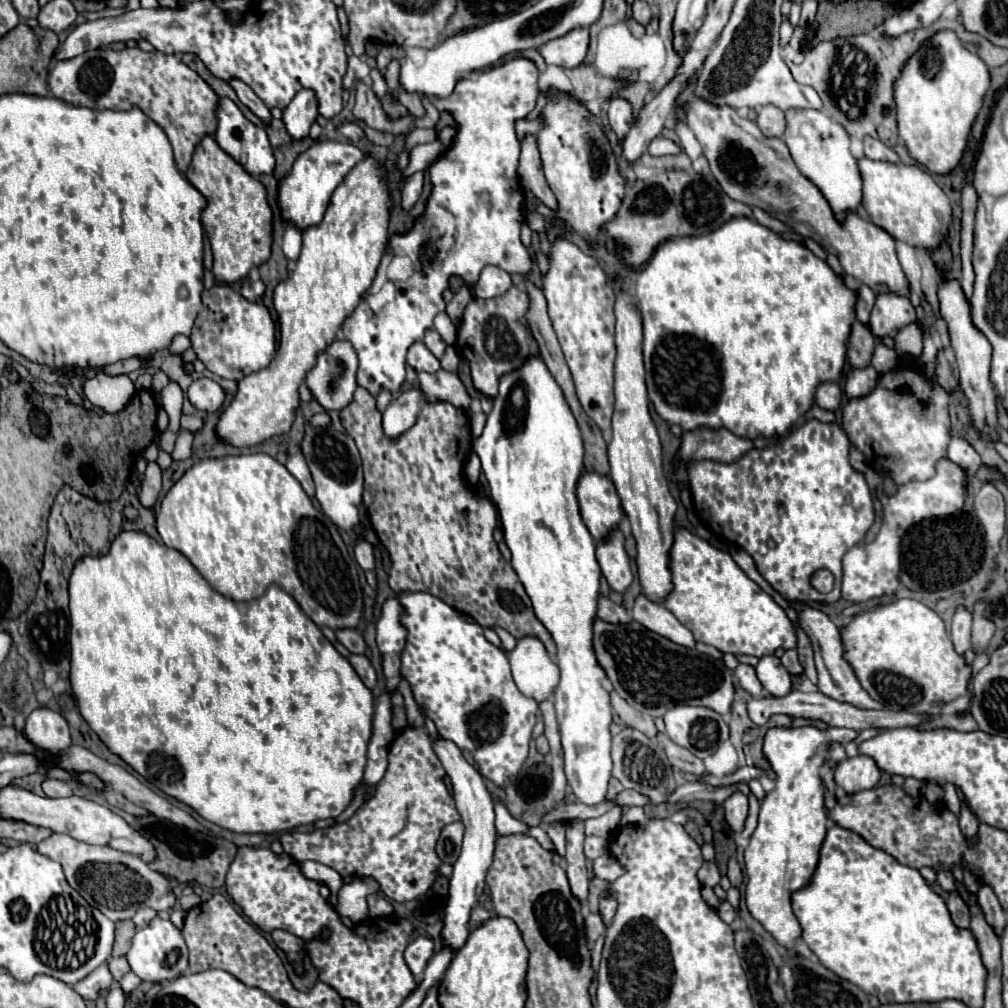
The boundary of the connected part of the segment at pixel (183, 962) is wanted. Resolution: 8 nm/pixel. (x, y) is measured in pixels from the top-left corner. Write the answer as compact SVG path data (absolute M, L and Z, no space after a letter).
M154 917L144 929L138 929L132 941L130 951L126 953L130 969L142 979L150 983L162 983L180 977L188 967L188 949L182 939L182 933L170 923L160 917Z

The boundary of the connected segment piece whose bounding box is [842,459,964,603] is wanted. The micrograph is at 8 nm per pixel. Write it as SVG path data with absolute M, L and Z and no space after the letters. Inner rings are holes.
M942 459L936 465L936 475L926 483L908 483L898 487L894 497L888 497L888 509L883 519L884 525L872 543L854 545L844 555L844 581L842 597L850 603L864 603L874 597L894 595L900 581L900 541L902 535L916 523L928 517L946 517L964 507L964 471L950 459Z

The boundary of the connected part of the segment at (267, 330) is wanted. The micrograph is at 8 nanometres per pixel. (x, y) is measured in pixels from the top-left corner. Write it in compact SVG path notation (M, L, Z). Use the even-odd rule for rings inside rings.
M214 285L202 291L202 311L190 333L196 357L218 377L242 379L264 369L276 351L276 327L262 303L252 303L228 285Z

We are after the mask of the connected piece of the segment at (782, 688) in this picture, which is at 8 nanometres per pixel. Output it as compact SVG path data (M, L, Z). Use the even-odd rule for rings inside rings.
M776 655L762 657L756 665L756 675L758 675L760 683L764 685L764 689L768 693L772 693L774 697L782 697L792 691L790 673L784 669L784 665L780 663L780 659Z

